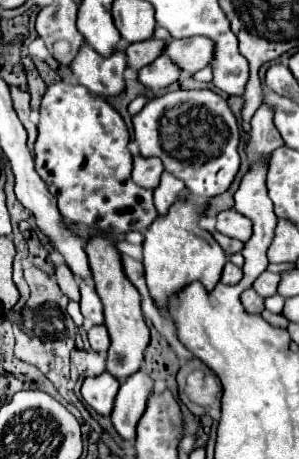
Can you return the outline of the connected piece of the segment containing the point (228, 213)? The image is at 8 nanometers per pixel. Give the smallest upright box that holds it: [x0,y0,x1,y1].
[217,208,253,242]

